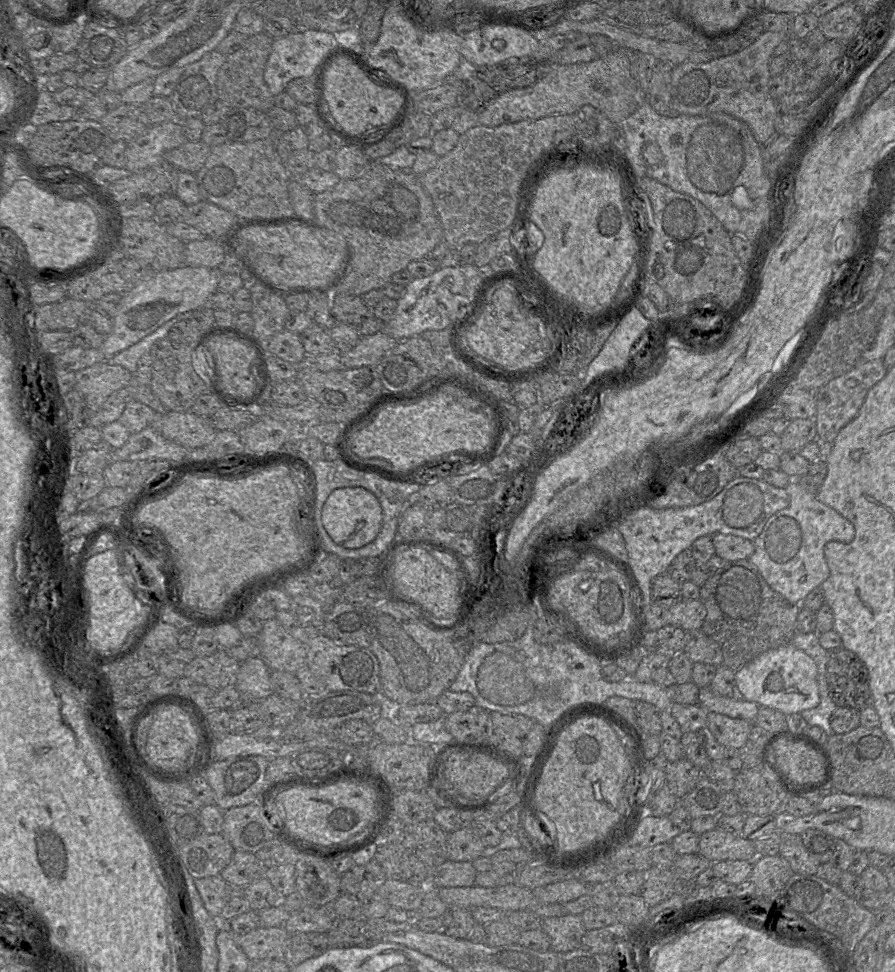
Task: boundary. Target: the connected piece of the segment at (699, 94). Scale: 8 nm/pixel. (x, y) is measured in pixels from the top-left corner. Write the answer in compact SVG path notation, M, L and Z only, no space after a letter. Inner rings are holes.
M764 31L749 46L734 54L712 58L706 63L686 61L673 66L671 71L671 96L679 114L705 115L723 112L745 122L756 141L768 144L775 136L778 102L769 91L769 62L774 49L787 39L786 34Z

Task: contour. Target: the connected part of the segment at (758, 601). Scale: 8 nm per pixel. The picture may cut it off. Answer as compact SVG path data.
M748 559L728 561L725 566L713 571L700 586L699 599L706 608L706 616L701 630L718 643L723 653L722 666L726 666L732 671L738 671L758 655L770 649L792 643L798 633L797 617L801 605L790 603L774 591Z

